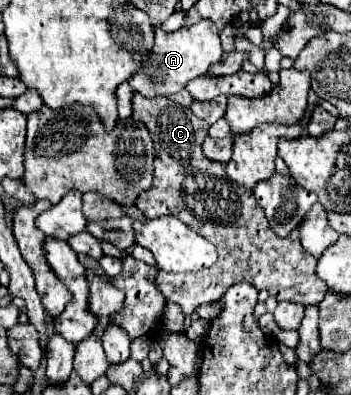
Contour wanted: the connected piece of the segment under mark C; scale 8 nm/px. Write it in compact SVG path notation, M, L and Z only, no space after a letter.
M134 94L132 104L132 118L146 124L156 150L152 186L138 196L134 206L146 218L166 214L176 216L196 234L208 238L218 250L218 260L212 264L212 268L192 274L158 272L156 284L162 294L170 302L180 304L186 316L190 316L202 304L218 302L224 292L238 282L248 282L258 292L268 290L278 300L298 302L304 306L322 302L326 284L316 276L318 260L302 252L298 228L288 238L276 238L268 226L264 210L252 198L252 192L240 190L238 184L224 178L226 164L204 158L202 140L206 138L210 126L170 98L148 100L140 94Z

